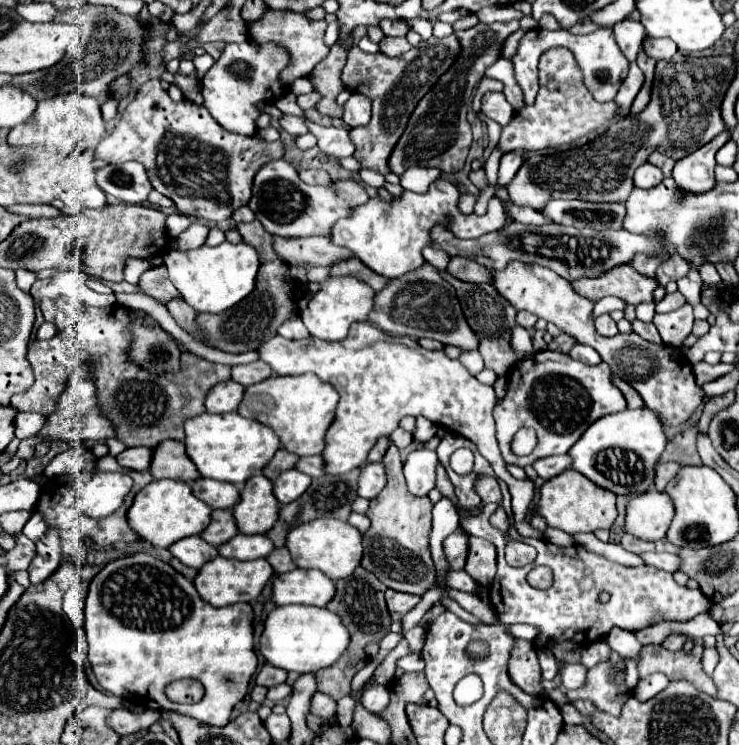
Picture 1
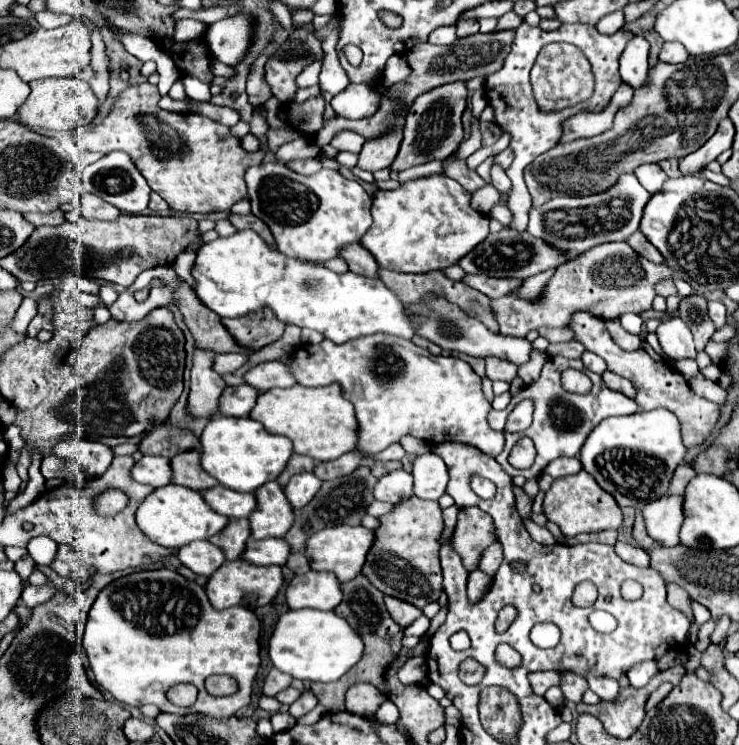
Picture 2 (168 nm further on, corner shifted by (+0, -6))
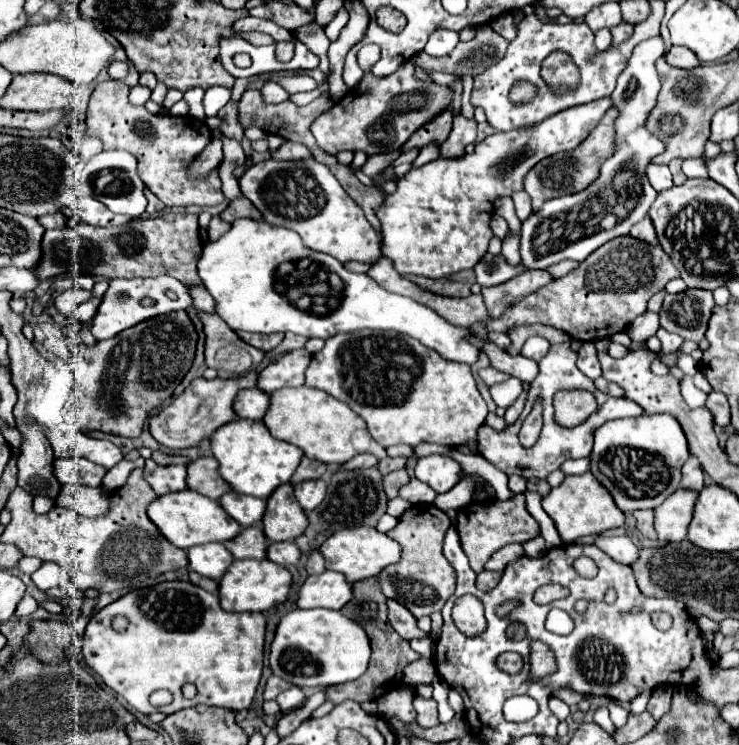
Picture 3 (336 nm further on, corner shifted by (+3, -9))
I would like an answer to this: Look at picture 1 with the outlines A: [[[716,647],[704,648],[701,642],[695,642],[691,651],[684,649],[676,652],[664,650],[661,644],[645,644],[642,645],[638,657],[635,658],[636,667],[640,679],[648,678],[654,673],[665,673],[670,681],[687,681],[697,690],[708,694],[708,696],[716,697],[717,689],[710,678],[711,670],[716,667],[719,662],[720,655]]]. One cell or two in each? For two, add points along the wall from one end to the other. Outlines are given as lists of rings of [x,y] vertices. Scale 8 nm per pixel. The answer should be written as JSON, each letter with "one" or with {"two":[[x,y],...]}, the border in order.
{"A":{"two":[[704,648],[700,663],[701,668],[709,675]]}}

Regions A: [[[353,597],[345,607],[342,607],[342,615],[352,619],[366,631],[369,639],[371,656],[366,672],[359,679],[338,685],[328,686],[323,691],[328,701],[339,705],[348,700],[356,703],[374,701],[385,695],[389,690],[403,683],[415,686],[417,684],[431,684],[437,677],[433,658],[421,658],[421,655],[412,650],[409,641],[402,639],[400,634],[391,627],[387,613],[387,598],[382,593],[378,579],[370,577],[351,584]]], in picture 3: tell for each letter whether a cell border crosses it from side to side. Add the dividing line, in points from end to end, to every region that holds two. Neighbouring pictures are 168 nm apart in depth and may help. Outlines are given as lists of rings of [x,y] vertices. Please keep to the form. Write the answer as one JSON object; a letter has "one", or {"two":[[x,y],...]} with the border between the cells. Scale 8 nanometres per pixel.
{"A":{"two":[[421,658],[412,661],[403,670],[402,680],[404,682]]}}

